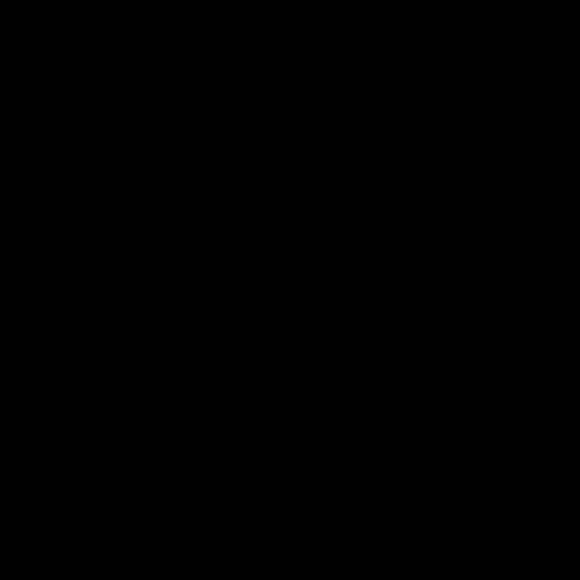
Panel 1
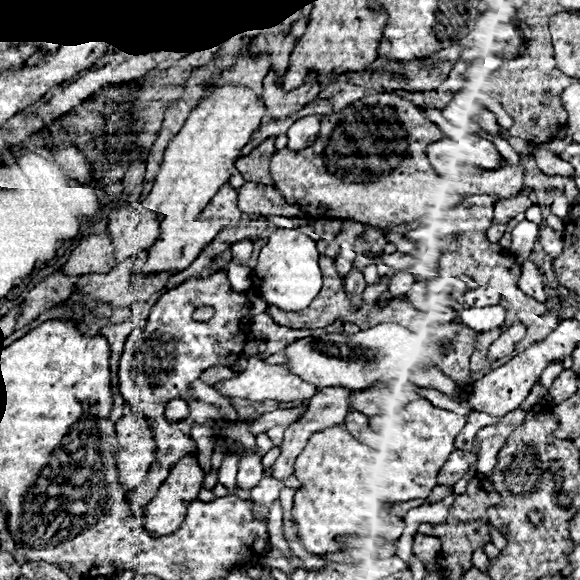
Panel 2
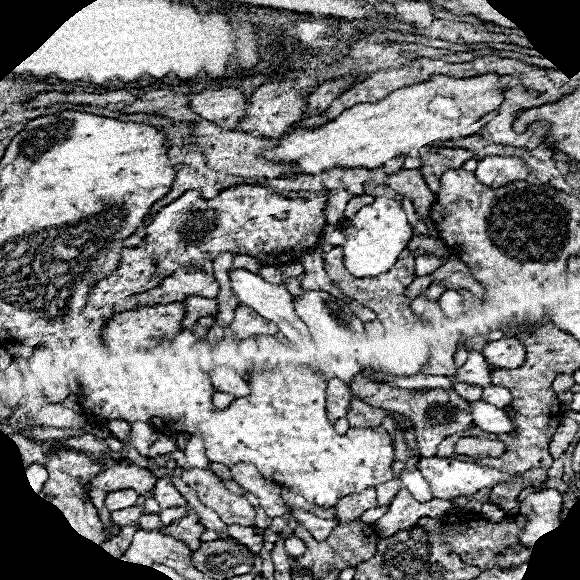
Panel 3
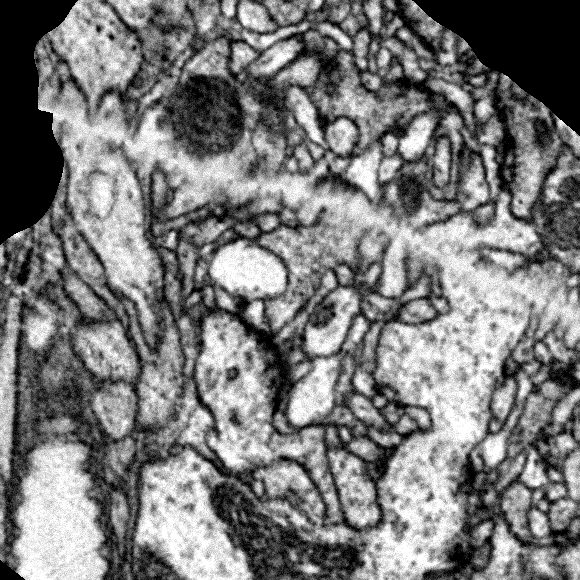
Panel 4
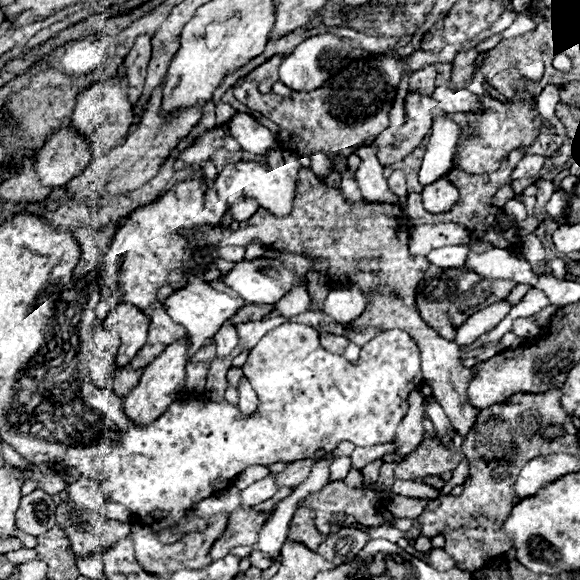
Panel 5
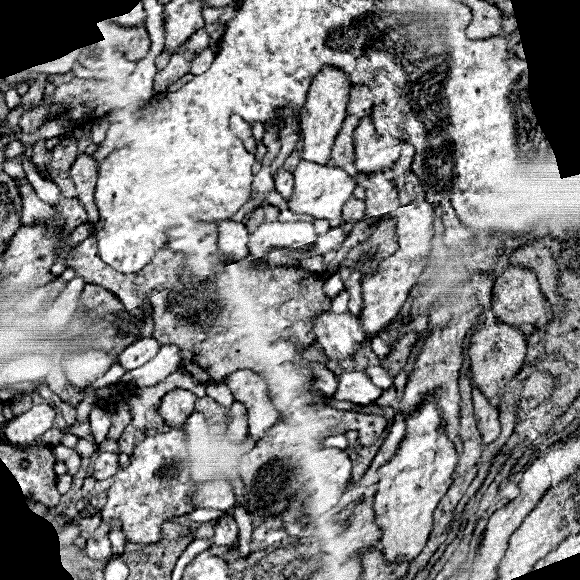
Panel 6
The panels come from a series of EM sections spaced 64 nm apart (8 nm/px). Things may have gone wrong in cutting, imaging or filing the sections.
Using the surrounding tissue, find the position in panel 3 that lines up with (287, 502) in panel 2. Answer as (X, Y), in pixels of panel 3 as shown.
(229, 407)

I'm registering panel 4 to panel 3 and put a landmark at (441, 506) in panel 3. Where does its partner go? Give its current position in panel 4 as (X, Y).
(501, 194)

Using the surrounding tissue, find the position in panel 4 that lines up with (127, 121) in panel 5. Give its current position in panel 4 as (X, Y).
(117, 325)

